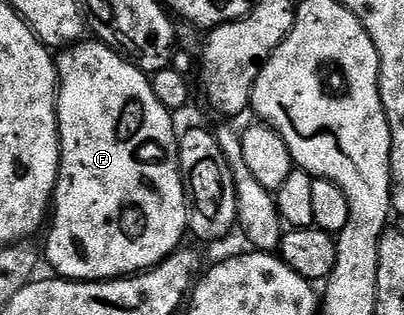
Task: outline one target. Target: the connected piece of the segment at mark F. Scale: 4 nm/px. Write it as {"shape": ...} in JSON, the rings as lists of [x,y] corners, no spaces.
{"shape":[[[81,42],[79,44],[73,45],[71,48],[65,48],[59,53],[58,59],[56,60],[56,70],[58,73],[58,91],[56,94],[56,121],[60,124],[60,176],[56,179],[56,190],[54,193],[54,211],[50,216],[50,228],[52,224],[52,233],[48,236],[48,256],[46,252],[46,260],[52,263],[52,268],[57,277],[63,278],[65,280],[79,280],[81,282],[95,282],[98,280],[114,280],[117,278],[123,278],[126,276],[131,276],[138,272],[143,272],[149,268],[156,267],[157,264],[162,263],[169,254],[177,251],[181,247],[184,232],[189,231],[188,227],[188,210],[190,207],[189,197],[186,195],[186,184],[182,179],[182,173],[175,163],[172,164],[168,160],[160,160],[157,164],[151,164],[150,161],[144,160],[144,156],[140,151],[149,144],[152,148],[161,148],[162,151],[168,152],[177,147],[178,144],[178,127],[174,121],[173,113],[166,110],[166,106],[162,106],[162,102],[158,102],[158,98],[154,98],[154,90],[152,89],[151,79],[145,73],[141,72],[139,68],[135,68],[133,64],[129,64],[128,61],[124,60],[119,54],[116,53],[112,48],[107,48],[106,45],[99,42],[91,42],[92,44],[87,44],[87,42]]]}

